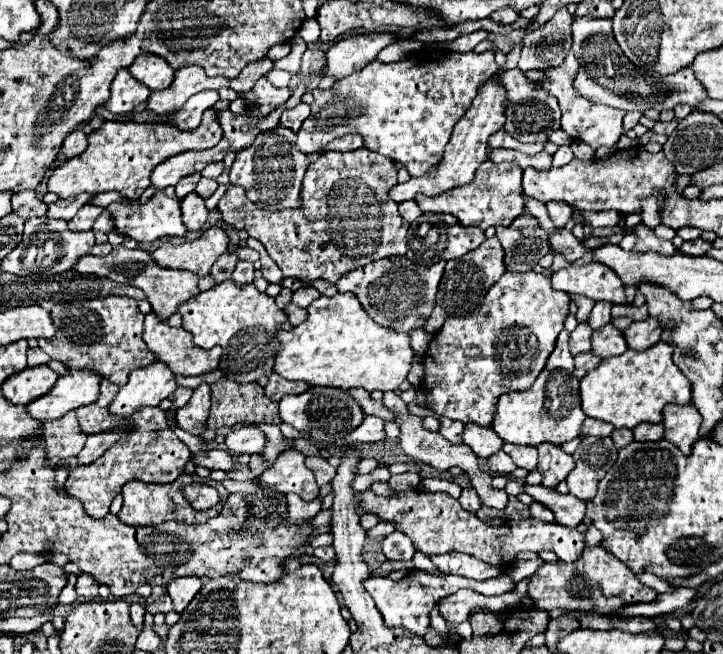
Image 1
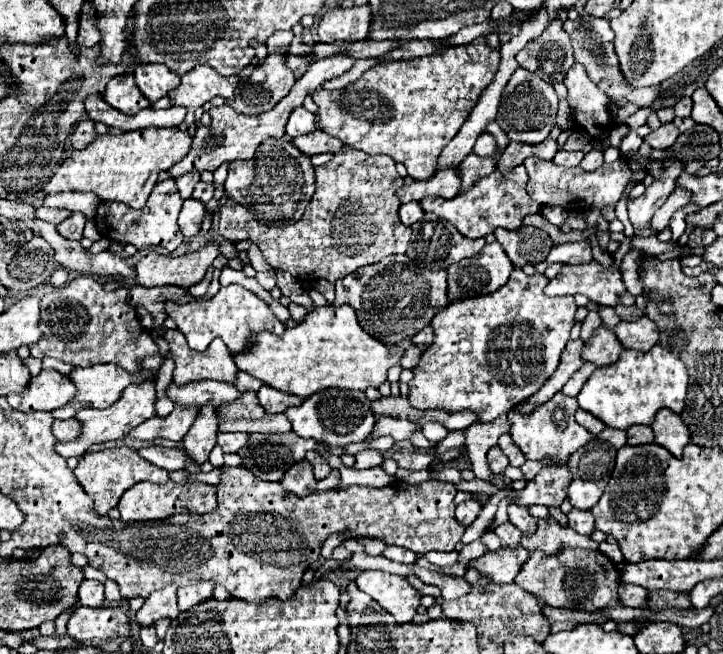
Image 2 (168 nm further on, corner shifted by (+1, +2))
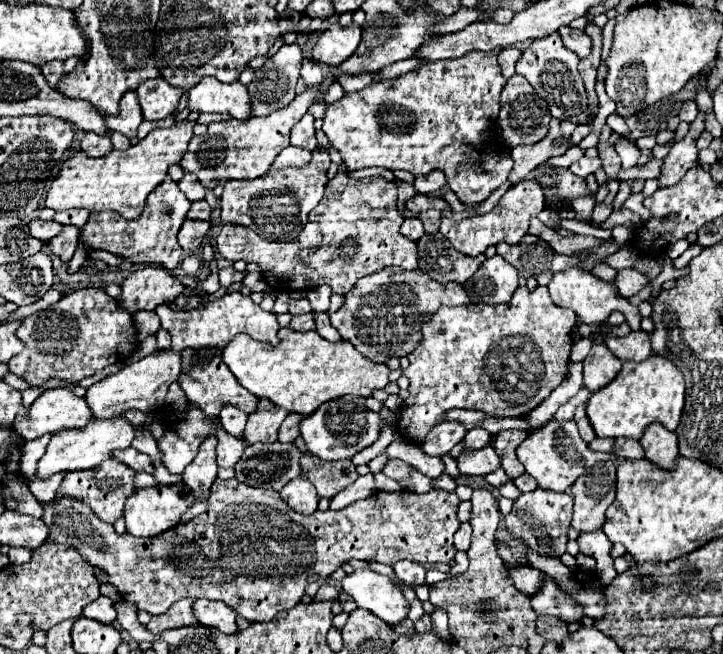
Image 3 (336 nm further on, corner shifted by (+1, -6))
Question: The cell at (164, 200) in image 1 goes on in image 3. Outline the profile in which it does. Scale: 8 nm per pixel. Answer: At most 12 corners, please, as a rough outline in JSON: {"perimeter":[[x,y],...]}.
{"perimeter":[[170,176],[124,220],[90,212],[86,250],[174,270],[190,200]]}

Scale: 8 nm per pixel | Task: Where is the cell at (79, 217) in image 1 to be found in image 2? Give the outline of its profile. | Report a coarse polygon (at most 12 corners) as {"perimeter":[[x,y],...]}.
{"perimeter":[[72,212],[58,224],[64,238],[82,238],[86,216]]}

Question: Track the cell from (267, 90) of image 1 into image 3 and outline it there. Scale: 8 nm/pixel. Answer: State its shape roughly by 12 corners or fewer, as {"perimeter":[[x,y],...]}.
{"perimeter":[[284,44],[248,86],[252,116],[294,100],[304,56]]}

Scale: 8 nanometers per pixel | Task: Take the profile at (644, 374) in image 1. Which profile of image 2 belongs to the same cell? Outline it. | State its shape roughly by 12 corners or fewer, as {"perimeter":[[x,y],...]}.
{"perimeter":[[656,344],[596,368],[576,398],[606,426],[684,410],[686,366]]}

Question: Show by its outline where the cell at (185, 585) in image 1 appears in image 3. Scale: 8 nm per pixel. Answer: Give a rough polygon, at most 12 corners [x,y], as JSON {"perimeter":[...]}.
{"perimeter":[[196,600],[200,624],[224,634],[238,632],[236,612],[228,604]]}

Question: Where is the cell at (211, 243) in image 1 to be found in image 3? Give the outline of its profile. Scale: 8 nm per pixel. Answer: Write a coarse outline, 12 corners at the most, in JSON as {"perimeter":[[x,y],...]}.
{"perimeter":[[158,266],[122,282],[118,306],[130,314],[174,302],[184,290]]}

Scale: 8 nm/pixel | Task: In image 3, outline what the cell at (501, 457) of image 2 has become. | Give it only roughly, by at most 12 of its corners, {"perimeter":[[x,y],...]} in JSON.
{"perimeter":[[492,446],[462,448],[456,462],[466,476],[480,476],[500,468]]}

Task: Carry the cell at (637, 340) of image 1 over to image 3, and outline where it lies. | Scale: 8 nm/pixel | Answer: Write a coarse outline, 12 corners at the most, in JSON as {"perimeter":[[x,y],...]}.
{"perimeter":[[646,332],[604,336],[620,360],[644,362],[652,354]]}

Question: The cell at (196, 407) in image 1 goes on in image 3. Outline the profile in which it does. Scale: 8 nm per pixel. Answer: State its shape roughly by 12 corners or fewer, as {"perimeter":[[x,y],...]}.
{"perimeter":[[216,438],[180,474],[196,502],[208,496],[216,480]]}

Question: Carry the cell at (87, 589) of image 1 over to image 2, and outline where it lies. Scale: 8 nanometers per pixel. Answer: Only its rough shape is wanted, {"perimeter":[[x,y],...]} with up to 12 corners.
{"perimeter":[[84,580],[78,590],[82,606],[102,606],[104,584]]}

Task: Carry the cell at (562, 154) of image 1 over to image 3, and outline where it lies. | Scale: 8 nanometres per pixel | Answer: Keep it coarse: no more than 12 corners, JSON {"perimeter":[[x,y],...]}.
{"perimeter":[[582,156],[570,166],[570,172],[586,178],[600,166],[600,158]]}

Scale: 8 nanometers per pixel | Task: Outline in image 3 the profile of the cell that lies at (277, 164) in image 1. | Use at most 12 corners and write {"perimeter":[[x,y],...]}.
{"perimeter":[[330,156],[228,180],[222,224],[292,242],[320,204]]}

